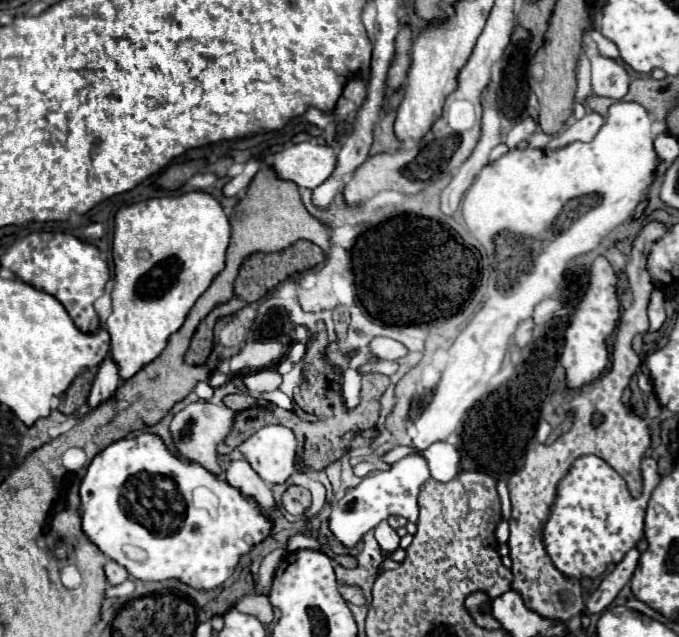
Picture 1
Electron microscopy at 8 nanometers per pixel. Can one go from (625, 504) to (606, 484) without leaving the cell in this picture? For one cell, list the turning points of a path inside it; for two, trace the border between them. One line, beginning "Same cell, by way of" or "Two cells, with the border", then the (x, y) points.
Same cell, by way of (614, 509)

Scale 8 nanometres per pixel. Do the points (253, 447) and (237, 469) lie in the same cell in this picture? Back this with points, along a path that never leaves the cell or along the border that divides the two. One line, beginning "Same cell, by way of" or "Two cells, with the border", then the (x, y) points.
Two cells, with the border (243, 457), (246, 458), (246, 460), (248, 460), (248, 462), (252, 465), (252, 468), (269, 485), (271, 485)

